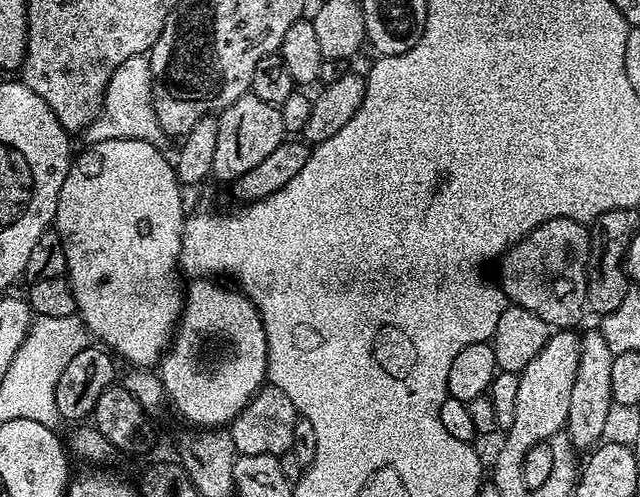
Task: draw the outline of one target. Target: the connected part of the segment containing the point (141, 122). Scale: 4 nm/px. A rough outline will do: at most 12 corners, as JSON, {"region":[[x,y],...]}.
{"region":[[125,59],[85,130],[94,143],[162,146],[151,102],[151,62]]}

